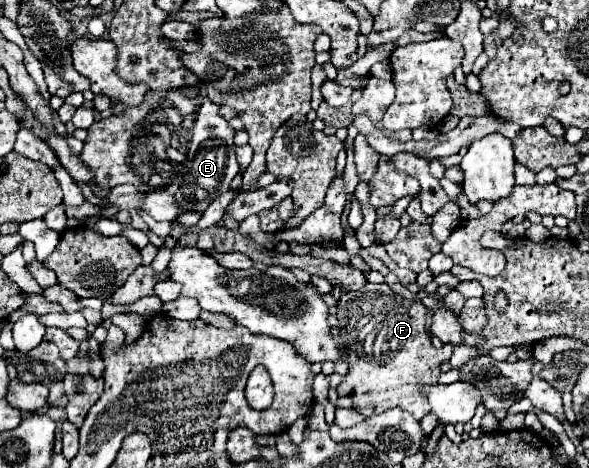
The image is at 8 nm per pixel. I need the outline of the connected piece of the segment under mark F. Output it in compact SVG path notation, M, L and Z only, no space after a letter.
M366 284L362 290L346 292L340 298L336 316L342 320L338 342L344 346L346 352L356 352L350 356L350 372L344 376L342 384L338 386L338 394L350 396L352 408L364 416L380 414L380 412L386 412L388 408L398 406L414 414L418 420L422 420L430 412L430 408L420 388L428 384L438 384L438 376L442 374L440 364L449 362L453 351L451 344L444 344L440 352L432 348L432 342L428 340L426 326L424 326L424 320L426 320L424 304L418 300L402 298L388 284Z

